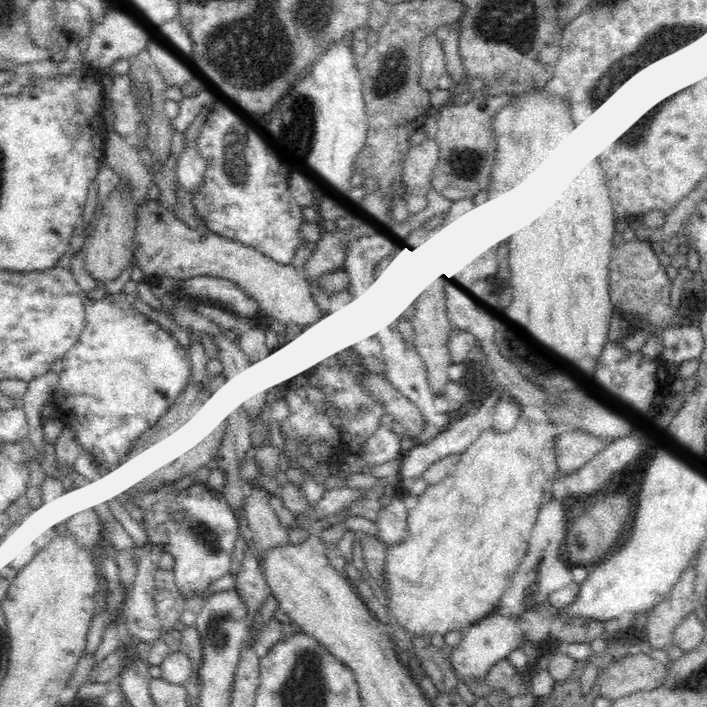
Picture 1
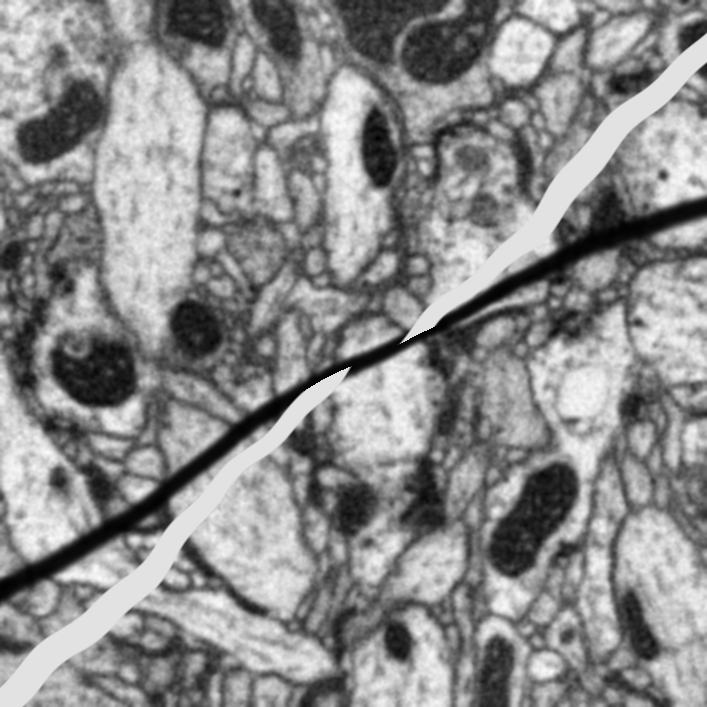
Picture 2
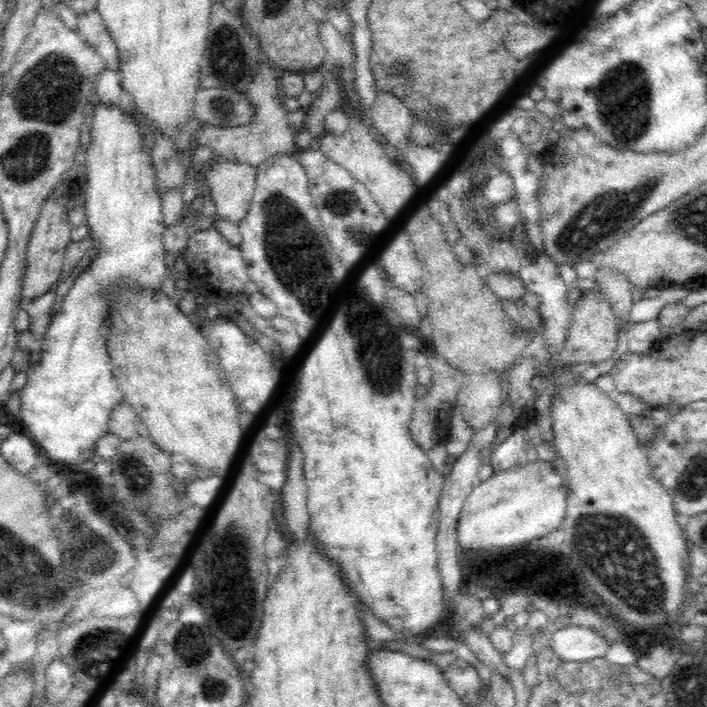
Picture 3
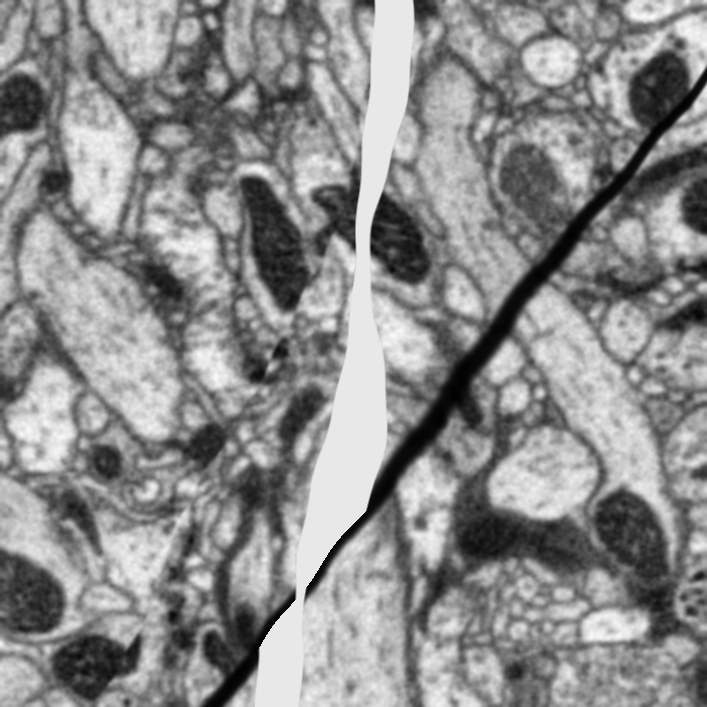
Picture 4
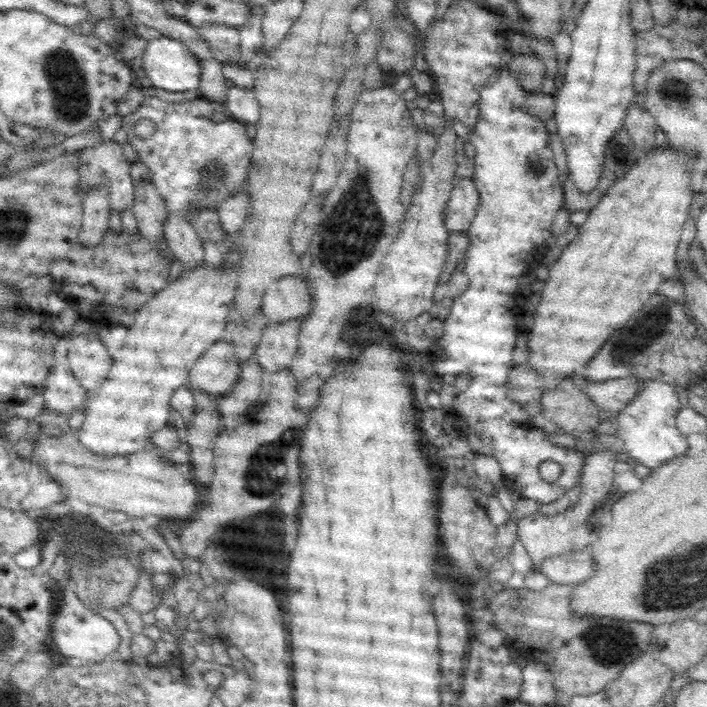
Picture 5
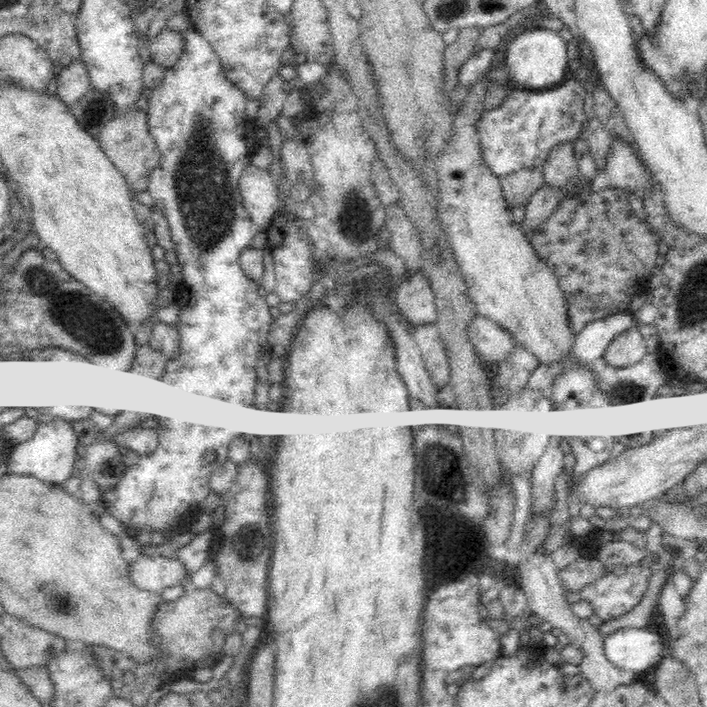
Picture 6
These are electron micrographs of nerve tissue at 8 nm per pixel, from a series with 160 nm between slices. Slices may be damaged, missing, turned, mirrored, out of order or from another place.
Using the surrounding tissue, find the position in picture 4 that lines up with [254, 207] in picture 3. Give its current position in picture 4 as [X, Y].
[239, 215]

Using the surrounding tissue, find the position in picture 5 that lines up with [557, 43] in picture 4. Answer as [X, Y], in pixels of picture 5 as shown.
[171, 46]

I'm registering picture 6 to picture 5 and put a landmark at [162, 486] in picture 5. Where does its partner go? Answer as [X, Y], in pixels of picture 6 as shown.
[544, 498]

